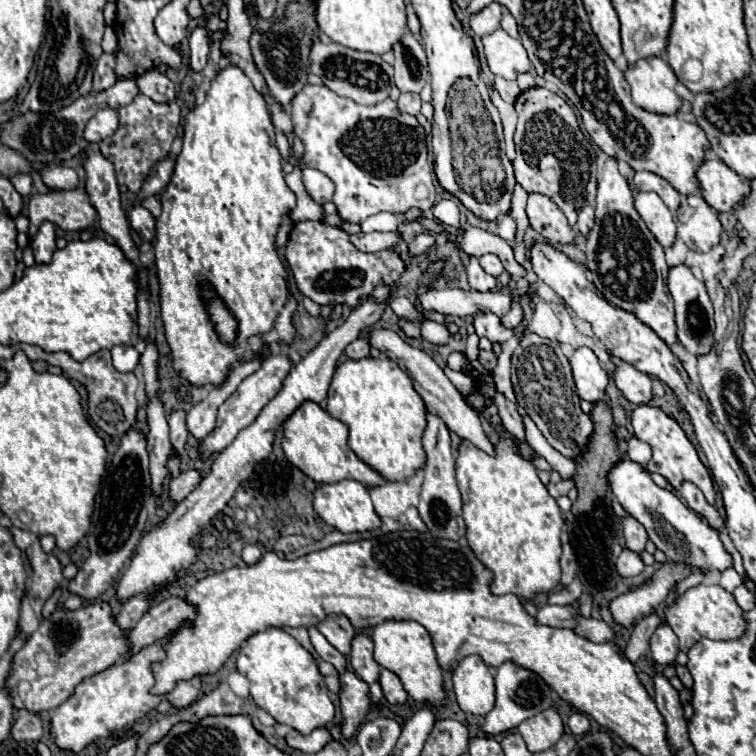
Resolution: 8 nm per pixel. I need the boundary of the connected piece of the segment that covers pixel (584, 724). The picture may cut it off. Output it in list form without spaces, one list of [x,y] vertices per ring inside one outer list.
[[[573,713],[569,717],[569,723],[567,725],[569,725],[569,729],[571,729],[573,735],[583,735],[583,733],[589,731],[589,719],[583,713]]]

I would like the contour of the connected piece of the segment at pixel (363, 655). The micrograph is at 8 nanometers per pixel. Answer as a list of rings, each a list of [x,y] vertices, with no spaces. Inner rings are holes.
[[[357,633],[353,643],[351,643],[351,655],[349,655],[353,671],[365,681],[365,683],[375,683],[379,679],[381,665],[375,663],[373,659],[373,641],[365,633]]]

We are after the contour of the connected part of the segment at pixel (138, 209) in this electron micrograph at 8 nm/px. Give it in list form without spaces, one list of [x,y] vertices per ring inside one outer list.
[[[135,205],[129,211],[127,219],[129,219],[131,227],[141,235],[143,241],[151,241],[153,239],[153,235],[155,235],[155,219],[153,219],[153,215],[145,207]]]

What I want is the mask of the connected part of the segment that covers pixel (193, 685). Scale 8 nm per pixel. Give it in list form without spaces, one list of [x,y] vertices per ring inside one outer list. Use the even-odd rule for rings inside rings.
[[[195,677],[191,681],[181,681],[173,693],[169,693],[169,701],[175,707],[189,707],[201,691],[201,679]]]

